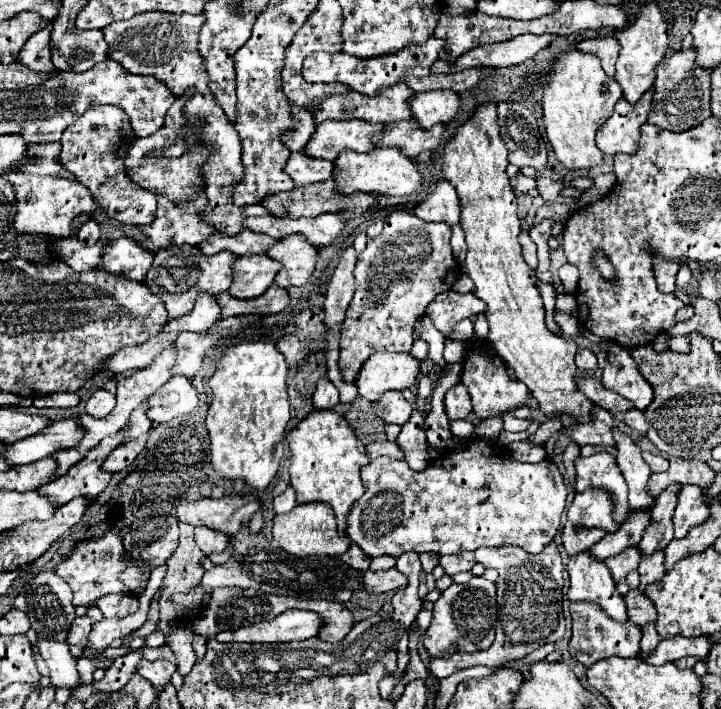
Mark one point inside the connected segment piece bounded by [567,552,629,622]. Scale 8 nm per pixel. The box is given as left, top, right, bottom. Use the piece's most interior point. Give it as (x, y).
(591, 581)

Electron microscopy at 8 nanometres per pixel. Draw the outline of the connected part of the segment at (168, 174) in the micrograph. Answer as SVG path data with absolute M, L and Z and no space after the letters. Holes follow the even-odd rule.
M189 94L183 96L183 98L177 98L171 104L171 108L169 108L169 112L165 116L163 128L157 130L157 134L149 136L149 138L137 138L135 144L129 148L127 158L125 158L125 166L131 172L131 180L137 186L141 186L141 188L145 188L145 190L149 190L153 194L167 196L173 202L181 202L183 198L191 198L193 194L197 194L197 192L201 192L205 188L203 178L201 178L201 162L207 158L209 148L207 146L201 146L201 142L197 142L195 134L189 132L189 126L185 126L183 104L187 100L189 100ZM177 136L181 136L185 140L185 146L187 146L187 152L181 158L175 158L175 160L163 158L163 156L151 156L151 158L147 158L149 154L159 154L165 146L173 144Z

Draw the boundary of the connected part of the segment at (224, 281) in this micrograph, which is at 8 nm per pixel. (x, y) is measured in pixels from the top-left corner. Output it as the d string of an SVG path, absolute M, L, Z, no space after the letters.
M183 246L183 248L171 248L171 250L157 250L153 264L149 268L149 274L145 274L143 284L161 298L165 304L165 310L169 318L181 318L193 310L195 296L199 294L219 294L227 292L233 282L233 262L237 256L231 256L227 252L215 254L215 258L205 258L197 250L197 246Z

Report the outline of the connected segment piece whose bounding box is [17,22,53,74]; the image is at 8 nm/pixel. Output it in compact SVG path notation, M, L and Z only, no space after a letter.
M51 22L47 24L45 30L29 38L29 42L25 44L25 50L21 50L21 54L17 56L17 62L25 64L29 70L39 74L53 72L53 64L49 58L49 38L51 38Z

